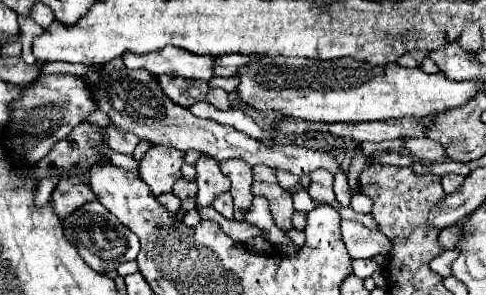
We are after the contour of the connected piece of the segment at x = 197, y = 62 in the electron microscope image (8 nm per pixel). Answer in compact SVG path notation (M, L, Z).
M162 47L162 51L152 51L146 55L138 55L132 51L124 51L122 55L128 69L148 69L154 77L158 75L174 75L174 77L192 77L192 79L212 79L212 57L194 55L190 51L182 51L180 47Z

